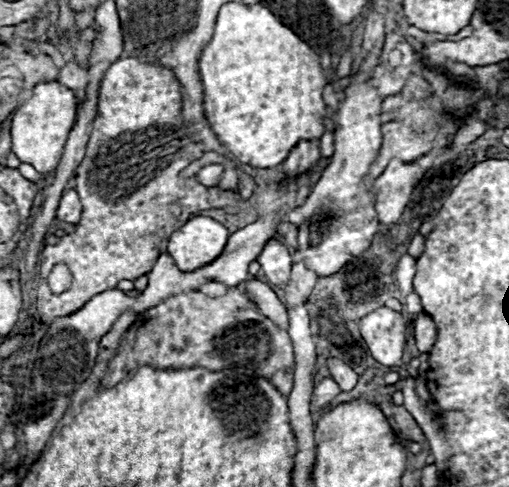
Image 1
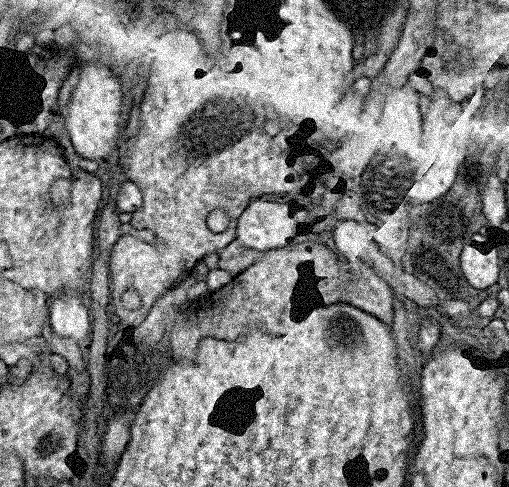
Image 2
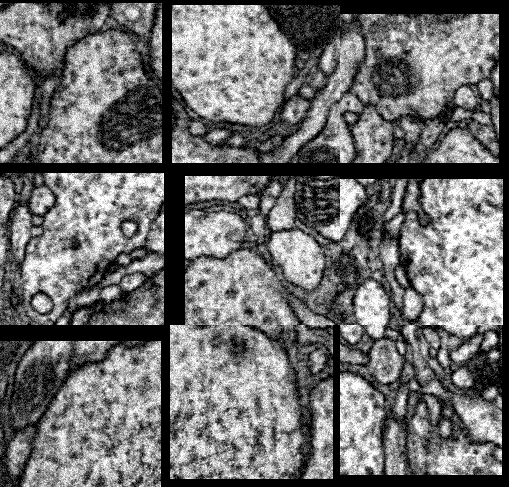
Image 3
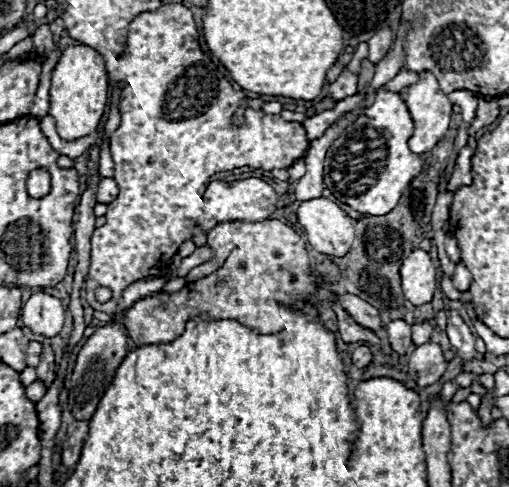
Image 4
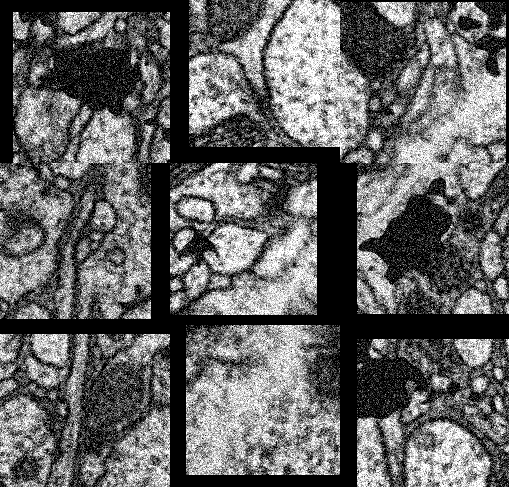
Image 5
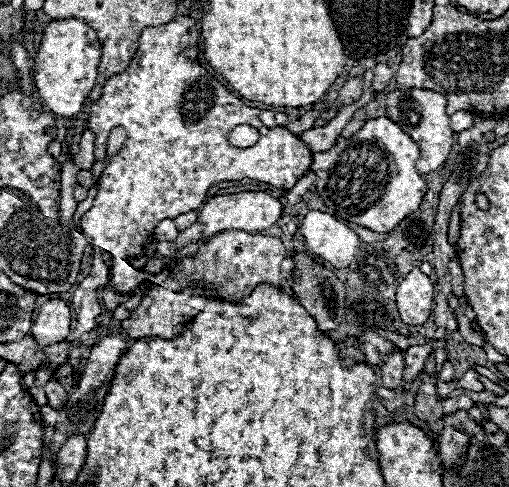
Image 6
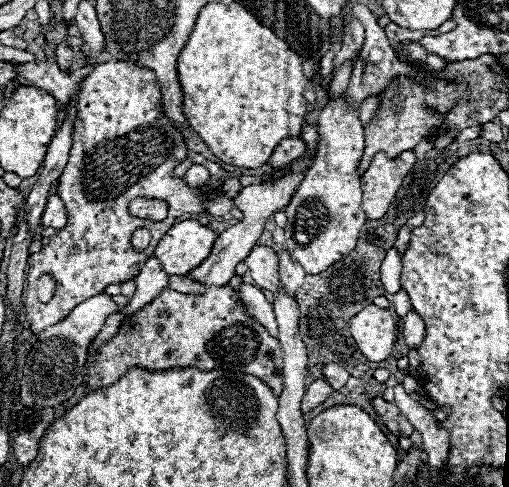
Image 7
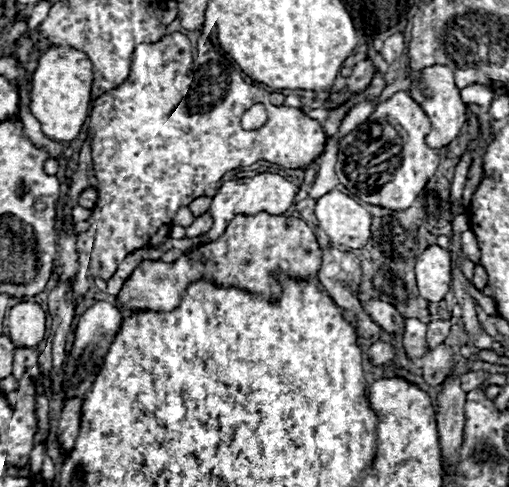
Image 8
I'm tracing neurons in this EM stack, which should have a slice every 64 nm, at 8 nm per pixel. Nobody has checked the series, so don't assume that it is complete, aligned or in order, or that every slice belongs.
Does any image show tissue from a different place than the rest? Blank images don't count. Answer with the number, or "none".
none

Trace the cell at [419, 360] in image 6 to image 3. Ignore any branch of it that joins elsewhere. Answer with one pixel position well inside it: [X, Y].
[376, 330]

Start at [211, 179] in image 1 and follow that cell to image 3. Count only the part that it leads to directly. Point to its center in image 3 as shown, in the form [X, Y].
[216, 137]

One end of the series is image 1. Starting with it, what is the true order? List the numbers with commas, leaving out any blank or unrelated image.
1, 7, 5, 2, 3, 4, 8, 6

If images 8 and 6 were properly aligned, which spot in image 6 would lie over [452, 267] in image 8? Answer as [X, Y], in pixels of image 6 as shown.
[434, 292]

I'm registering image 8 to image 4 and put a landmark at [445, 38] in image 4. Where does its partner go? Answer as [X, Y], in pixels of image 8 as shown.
[461, 34]

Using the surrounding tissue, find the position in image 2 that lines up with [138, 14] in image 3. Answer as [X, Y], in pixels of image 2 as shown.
[203, 11]

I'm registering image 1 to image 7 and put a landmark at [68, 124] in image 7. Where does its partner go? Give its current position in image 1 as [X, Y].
[85, 118]

